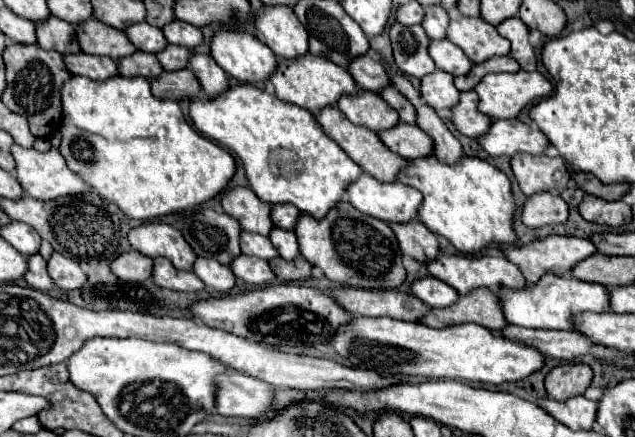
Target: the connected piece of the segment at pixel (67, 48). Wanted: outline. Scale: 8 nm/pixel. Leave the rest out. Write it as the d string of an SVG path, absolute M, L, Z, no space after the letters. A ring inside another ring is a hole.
M50 17L48 21L36 23L36 37L38 37L38 45L46 51L58 51L62 55L80 53L74 27L70 27L70 23L62 19Z

